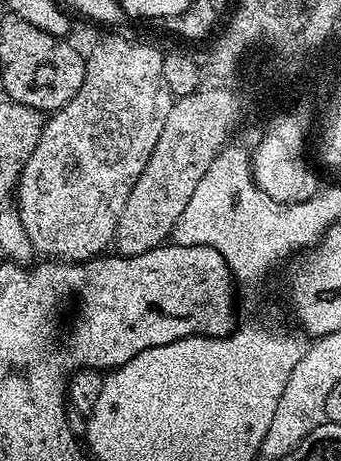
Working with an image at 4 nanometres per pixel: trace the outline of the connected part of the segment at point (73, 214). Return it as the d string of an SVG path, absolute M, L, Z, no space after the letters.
M103 37L91 49L91 54L86 54L85 60L87 70L83 85L77 91L77 95L65 107L56 109L53 116L44 124L43 134L25 167L19 176L17 186L17 197L19 193L19 204L17 210L20 215L21 224L28 232L29 239L32 240L34 248L38 250L44 258L57 261L87 261L90 257L98 257L104 252L106 245L110 246L115 240L115 228L121 213L125 210L125 203L129 198L129 193L133 190L134 184L140 178L145 165L149 162L149 157L153 154L153 149L160 138L161 129L165 126L165 117L169 115L173 96L169 89L169 84L165 81L163 72L164 50L154 49L151 45L142 45L139 41L130 41L127 37Z

